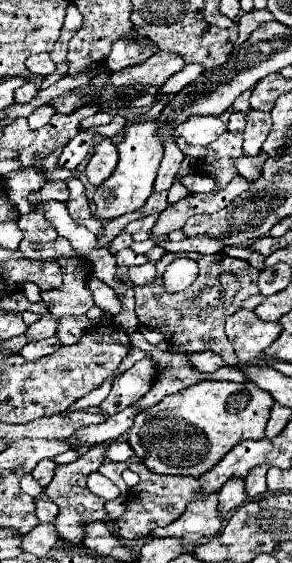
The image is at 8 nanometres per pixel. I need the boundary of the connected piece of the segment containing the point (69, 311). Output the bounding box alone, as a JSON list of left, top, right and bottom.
[43,253,93,317]

